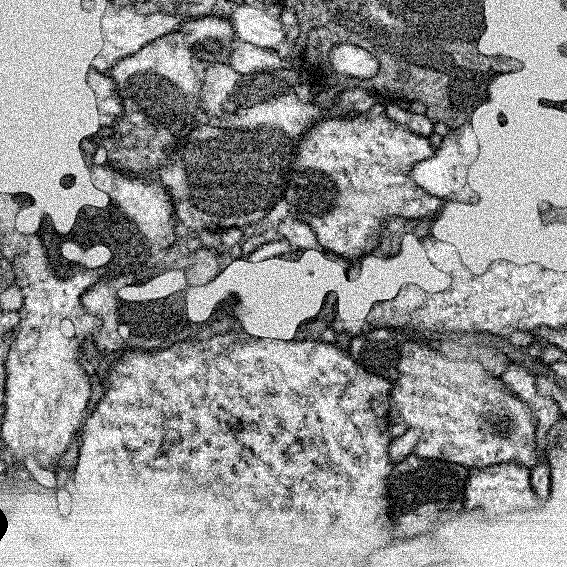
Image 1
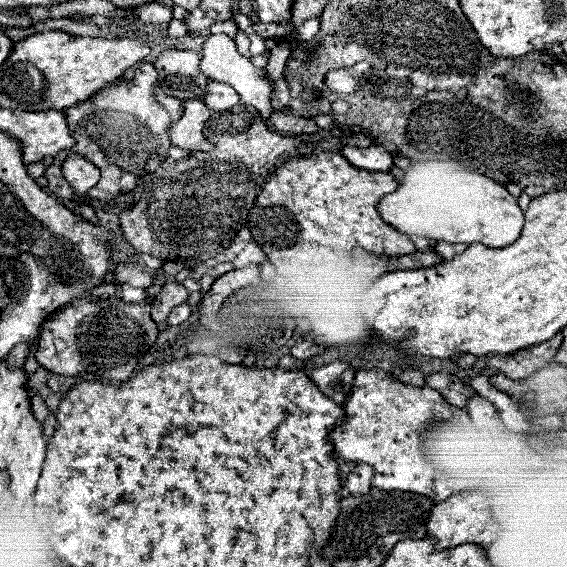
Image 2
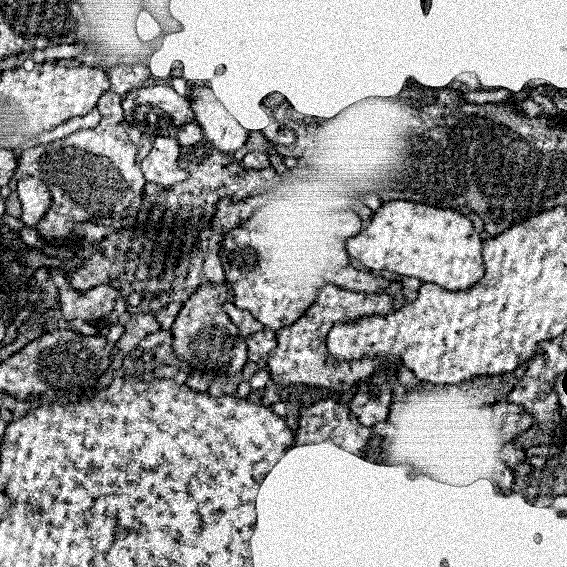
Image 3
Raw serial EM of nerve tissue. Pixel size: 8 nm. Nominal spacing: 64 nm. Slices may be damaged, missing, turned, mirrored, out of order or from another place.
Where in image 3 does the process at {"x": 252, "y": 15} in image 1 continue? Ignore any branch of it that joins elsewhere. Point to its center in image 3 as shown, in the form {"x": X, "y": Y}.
{"x": 226, "y": 121}

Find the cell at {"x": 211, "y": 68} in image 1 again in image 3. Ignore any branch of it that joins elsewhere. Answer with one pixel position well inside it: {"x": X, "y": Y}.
{"x": 161, "y": 167}

